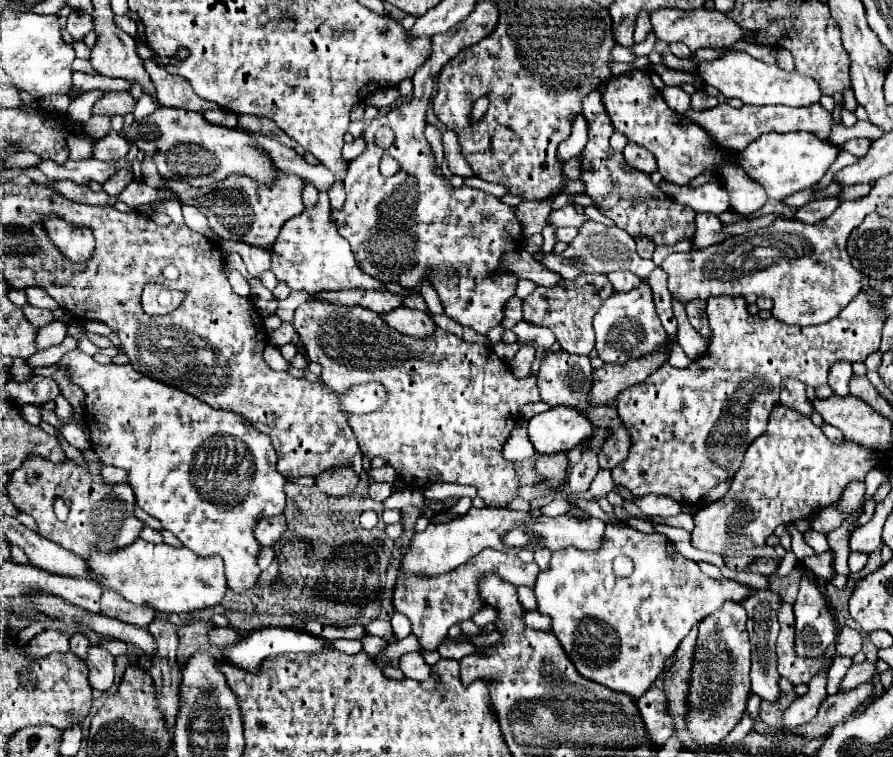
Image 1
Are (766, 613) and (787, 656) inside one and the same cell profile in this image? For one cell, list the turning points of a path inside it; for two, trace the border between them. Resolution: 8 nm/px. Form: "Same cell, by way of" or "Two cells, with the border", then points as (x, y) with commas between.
Two cells, with the border (782, 602), (780, 604), (779, 612), (777, 615), (777, 621), (779, 622), (780, 629), (778, 632), (778, 639), (776, 642), (778, 672), (782, 678)

